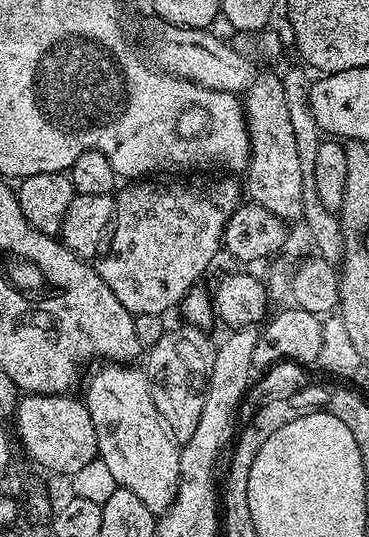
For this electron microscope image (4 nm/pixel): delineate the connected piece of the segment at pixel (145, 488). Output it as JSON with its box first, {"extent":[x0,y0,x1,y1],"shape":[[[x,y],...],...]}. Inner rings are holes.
{"extent":[84,362,180,514],"shape":[[[106,362],[85,381],[84,403],[92,414],[98,443],[97,459],[108,466],[118,487],[132,490],[144,506],[155,514],[169,508],[178,493],[180,478],[180,444],[166,429],[166,423],[152,402],[152,390],[141,367],[126,362]]]}

